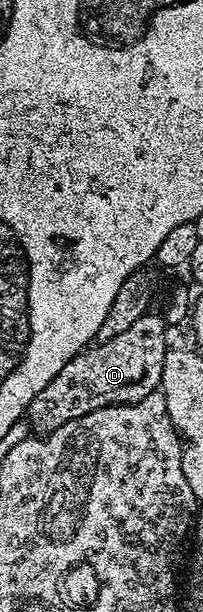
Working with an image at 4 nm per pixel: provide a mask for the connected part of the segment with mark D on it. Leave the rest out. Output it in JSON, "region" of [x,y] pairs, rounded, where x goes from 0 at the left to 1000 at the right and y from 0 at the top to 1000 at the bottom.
{"region":[[[729,510],[690,516],[645,536],[611,538],[586,549],[522,559],[483,557],[310,595],[291,614],[153,654],[133,672],[133,688],[158,708],[217,712],[271,699],[310,699],[429,673],[468,673],[532,663],[601,663],[631,657],[704,654],[704,647],[778,642],[808,608],[808,585],[823,531],[788,511]]]}

